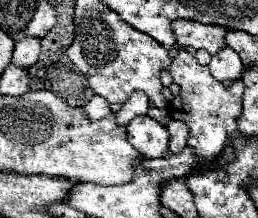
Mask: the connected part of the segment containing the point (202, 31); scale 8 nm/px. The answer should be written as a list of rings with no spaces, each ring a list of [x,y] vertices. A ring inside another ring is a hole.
[[[174,20],[172,32],[176,36],[176,44],[182,48],[196,48],[206,50],[210,54],[218,54],[224,44],[226,30],[214,24],[202,24],[196,20]]]

